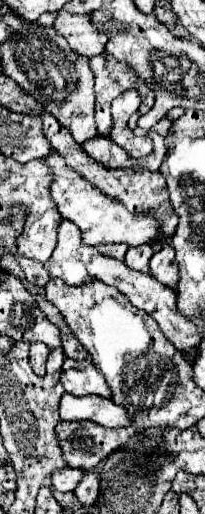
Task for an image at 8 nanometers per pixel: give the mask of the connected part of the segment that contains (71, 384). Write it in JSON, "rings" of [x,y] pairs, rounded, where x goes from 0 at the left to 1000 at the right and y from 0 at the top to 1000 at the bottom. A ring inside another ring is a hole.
{"rings":[[[322,696],[302,720],[302,751],[351,770],[429,770],[468,767],[498,774],[546,774],[546,763],[507,739],[507,732],[459,716],[449,704],[380,704]]]}

